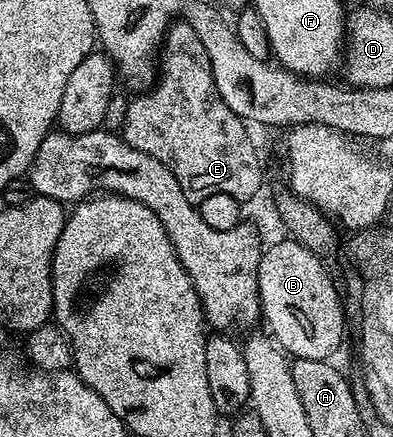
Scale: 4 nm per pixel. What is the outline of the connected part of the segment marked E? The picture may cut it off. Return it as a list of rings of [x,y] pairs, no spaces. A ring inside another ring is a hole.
[[[174,22],[165,33],[163,50],[159,55],[160,79],[162,75],[161,83],[159,79],[159,81],[152,84],[151,89],[138,94],[141,95],[138,99],[136,97],[130,98],[127,105],[126,120],[123,121],[120,134],[123,136],[125,142],[130,143],[135,149],[139,149],[143,153],[155,157],[155,161],[163,161],[163,165],[167,165],[167,169],[171,169],[171,173],[175,173],[175,181],[179,181],[179,189],[183,189],[183,193],[187,196],[190,203],[200,205],[207,197],[211,197],[211,193],[227,193],[231,197],[244,201],[253,197],[255,193],[258,193],[263,184],[263,178],[261,178],[261,159],[257,156],[257,151],[253,148],[252,141],[249,140],[250,128],[247,126],[245,120],[237,116],[236,110],[230,104],[229,107],[225,104],[226,96],[215,85],[215,77],[211,69],[211,57],[207,57],[207,49],[199,37],[196,26],[192,22],[189,22],[190,24],[181,22]]]

